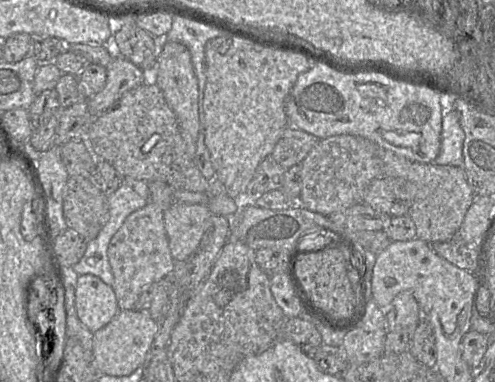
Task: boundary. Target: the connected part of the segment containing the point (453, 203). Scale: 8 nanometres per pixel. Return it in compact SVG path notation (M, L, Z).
M383 151L383 177L397 177L415 186L415 199L408 216L416 226L416 238L427 243L450 241L461 227L475 194L467 182L464 168L435 163L412 162L392 151Z

